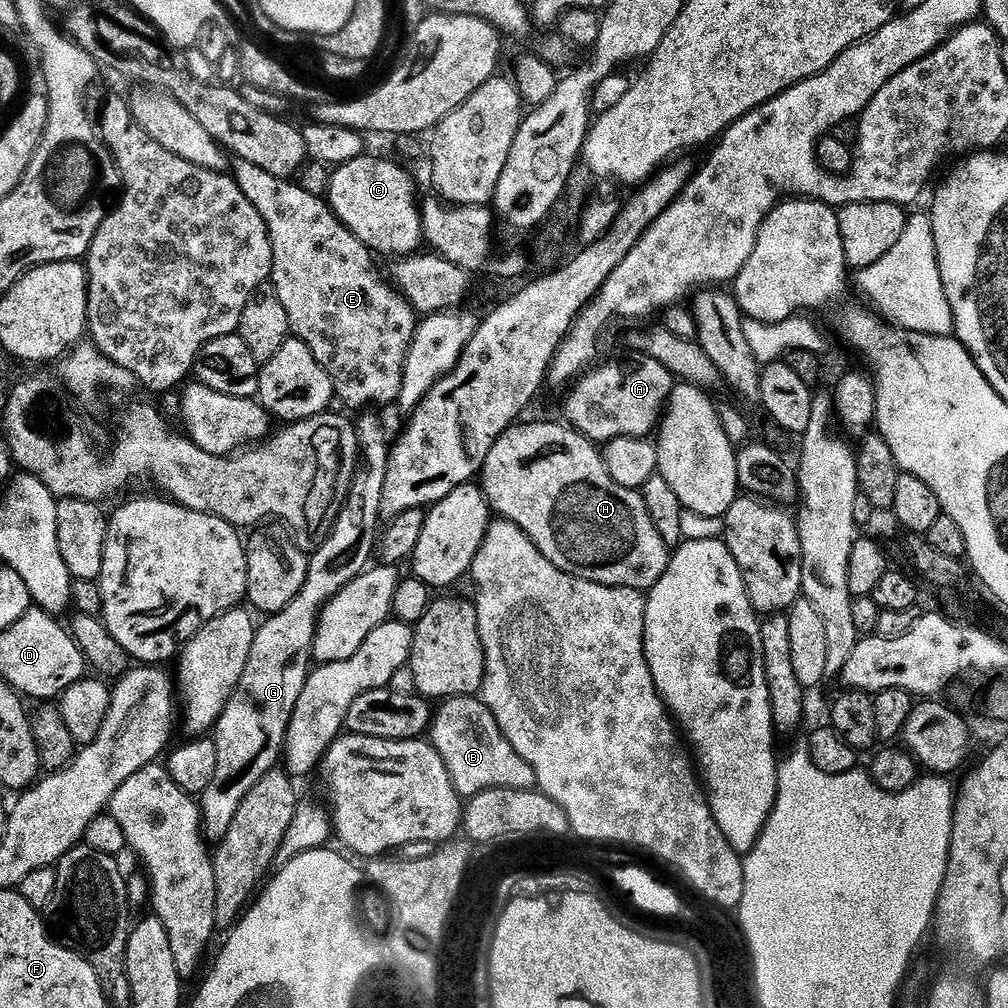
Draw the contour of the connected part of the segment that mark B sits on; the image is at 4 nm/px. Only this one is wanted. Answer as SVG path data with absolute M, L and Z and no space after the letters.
M453 696L435 709L430 725L430 743L442 758L452 779L454 790L461 798L476 796L491 788L510 790L535 789L534 770L517 754L502 734L494 714L476 696Z

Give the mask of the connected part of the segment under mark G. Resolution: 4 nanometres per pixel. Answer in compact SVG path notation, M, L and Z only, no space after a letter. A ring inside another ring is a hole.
M364 416L357 419L355 425L362 467L350 481L348 498L336 525L320 549L311 553L306 582L294 602L281 612L269 615L265 619L268 621L257 627L250 658L246 658L246 670L242 670L242 678L216 723L214 739L218 746L218 766L214 769L214 782L206 786L204 795L198 800L202 831L209 841L219 842L223 838L246 794L250 794L256 783L281 763L294 706L298 706L298 698L302 698L302 690L314 664L312 647L320 611L350 581L358 578L373 559L382 528L380 507L382 490L386 486L390 439L383 422L376 416Z

